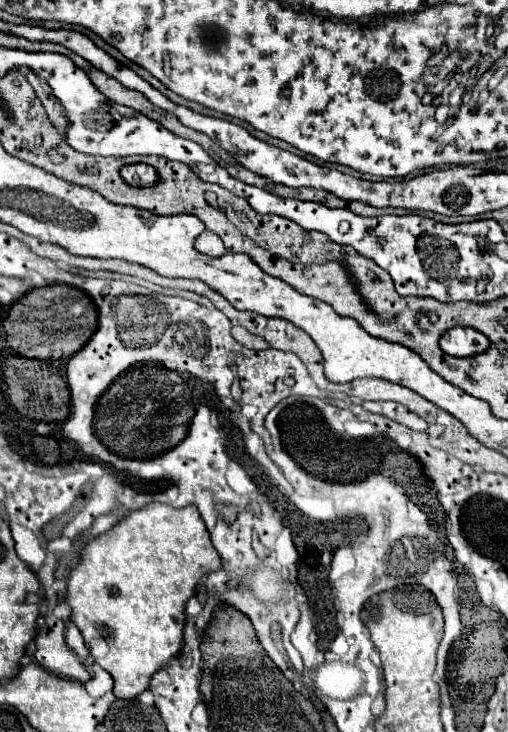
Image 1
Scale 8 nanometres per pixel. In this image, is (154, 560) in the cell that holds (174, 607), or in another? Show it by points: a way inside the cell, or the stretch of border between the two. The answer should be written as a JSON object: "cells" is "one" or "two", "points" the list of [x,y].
{"cells":"one","points":[[143,589]]}

